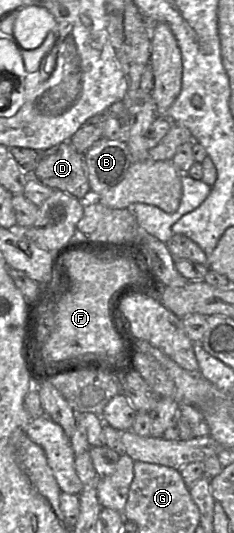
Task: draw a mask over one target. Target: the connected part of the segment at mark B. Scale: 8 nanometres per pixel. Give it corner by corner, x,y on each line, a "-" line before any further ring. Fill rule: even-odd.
101,138
84,154
91,192
102,194
116,186
134,164
125,140

